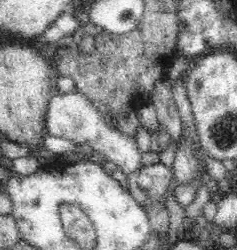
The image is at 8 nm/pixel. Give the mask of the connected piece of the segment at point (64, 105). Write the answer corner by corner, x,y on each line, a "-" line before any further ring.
80,92
52,95
48,100
48,110
45,111
44,120
45,134
66,138
77,144
89,144
95,152
104,154
107,161
113,162
124,173
129,174
142,167
142,152
139,151
134,137
126,136
117,128
108,126
103,115

